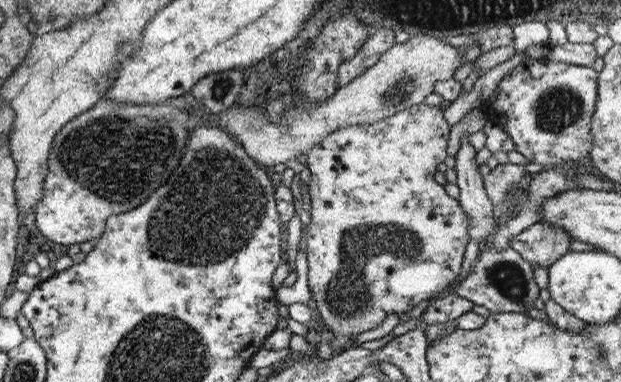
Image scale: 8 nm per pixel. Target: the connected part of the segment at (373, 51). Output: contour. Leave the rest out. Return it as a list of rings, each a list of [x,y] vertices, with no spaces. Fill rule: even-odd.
[[[384,27],[382,31],[378,31],[370,39],[366,38],[362,47],[350,59],[340,63],[340,69],[336,73],[336,89],[348,85],[354,77],[358,77],[366,69],[372,67],[382,57],[382,54],[394,44],[396,44],[394,31],[388,27]]]

